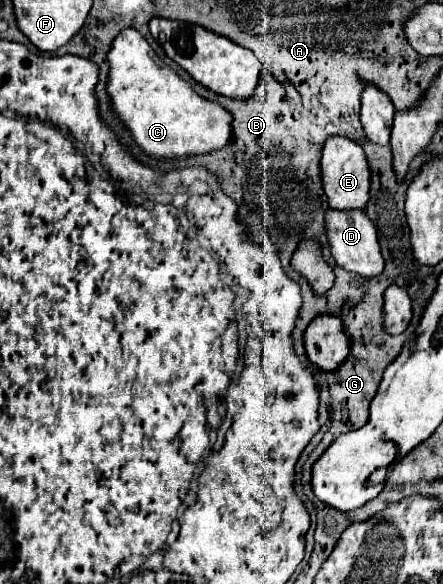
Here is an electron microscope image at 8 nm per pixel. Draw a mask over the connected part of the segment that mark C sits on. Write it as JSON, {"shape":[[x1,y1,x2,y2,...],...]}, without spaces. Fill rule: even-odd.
{"shape":[[127,27,113,39,107,61,111,111,147,155,155,159,205,155,213,149,221,149,229,141,231,115,217,103,199,97,189,83,179,79,179,75,155,55,137,29]]}

